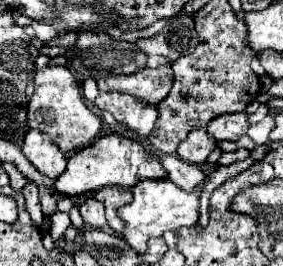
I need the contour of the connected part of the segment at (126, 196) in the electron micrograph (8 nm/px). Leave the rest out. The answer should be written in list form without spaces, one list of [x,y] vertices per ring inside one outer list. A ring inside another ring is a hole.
[[[106,186],[106,188],[100,188],[98,192],[94,192],[92,196],[106,206],[108,226],[116,234],[122,234],[122,230],[124,230],[126,224],[122,222],[122,218],[118,218],[118,208],[132,202],[132,192],[130,190],[118,190],[118,186]]]

